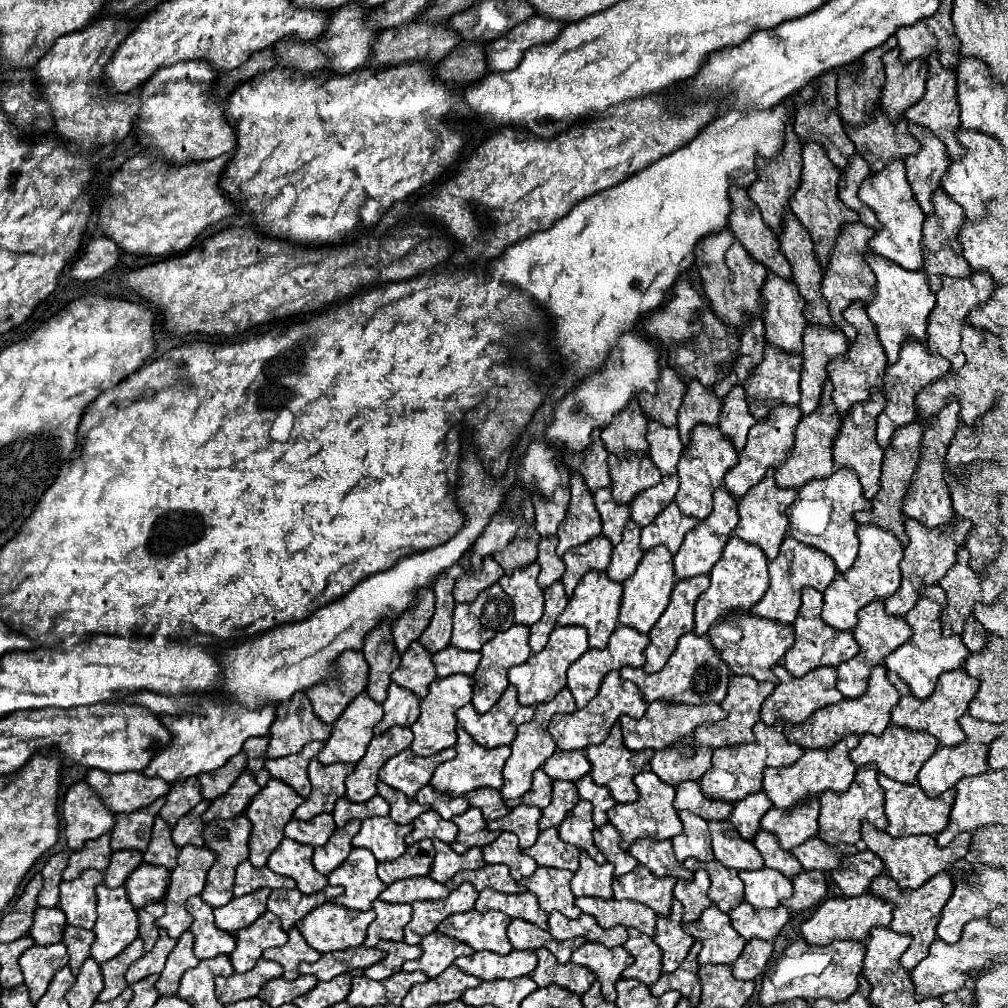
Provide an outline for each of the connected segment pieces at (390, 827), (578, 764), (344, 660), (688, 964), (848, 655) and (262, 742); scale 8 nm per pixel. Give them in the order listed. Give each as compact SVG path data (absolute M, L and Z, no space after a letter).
M390 817L364 819L358 835L352 839L354 847L370 849L378 863L396 861L406 845L404 837L412 831L412 825L398 825Z
M558 749L546 763L544 773L552 779L560 781L578 781L586 773L590 773L590 761L586 759L584 751L562 751Z
M344 651L334 663L338 675L332 681L322 681L306 689L316 717L324 723L334 723L340 713L366 689L368 663L362 651Z
M694 943L686 959L682 961L680 969L668 975L660 975L660 979L650 987L650 993L654 997L660 997L666 991L680 991L682 997L690 1001L690 1007L696 1007L700 1003L700 991L702 991L698 975L696 975L698 973L698 963L696 963L698 951L700 951L700 943Z
M804 589L802 591L802 607L798 611L796 623L794 623L794 635L796 635L796 643L794 647L788 651L788 655L784 657L784 667L794 675L806 675L808 671L814 671L816 667L838 667L840 663L852 659L852 655L856 655L860 651L854 635L850 631L836 631L832 627L828 627L822 617L822 593L816 593L814 589Z
M252 737L244 743L244 753L246 753L246 769L256 777L256 783L264 787L270 779L268 771L264 769L266 761L266 747L268 747L268 737Z

